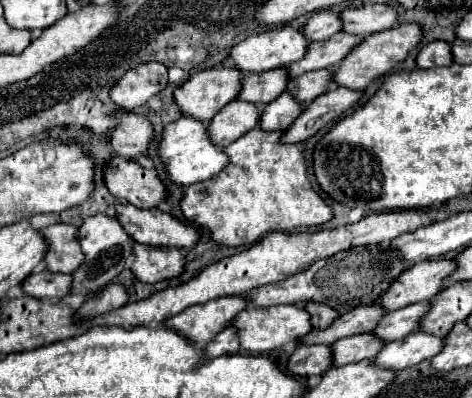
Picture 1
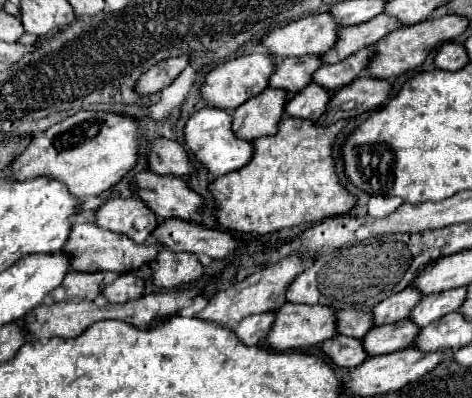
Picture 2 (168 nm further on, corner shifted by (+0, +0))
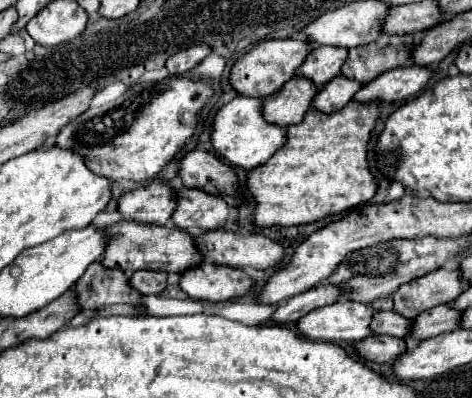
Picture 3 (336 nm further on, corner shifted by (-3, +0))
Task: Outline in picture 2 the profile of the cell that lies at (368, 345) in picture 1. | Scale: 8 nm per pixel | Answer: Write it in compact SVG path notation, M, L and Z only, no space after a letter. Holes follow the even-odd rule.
M400 320L388 326L374 326L374 330L370 330L366 338L362 338L362 344L368 356L390 354L410 346L418 330L420 328L414 326L412 320Z

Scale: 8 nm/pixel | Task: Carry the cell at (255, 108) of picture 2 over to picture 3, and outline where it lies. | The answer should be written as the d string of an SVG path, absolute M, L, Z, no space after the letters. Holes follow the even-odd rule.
M293 76L277 94L263 98L263 112L267 122L275 122L283 128L301 122L305 112L313 106L317 92L319 88L309 78Z

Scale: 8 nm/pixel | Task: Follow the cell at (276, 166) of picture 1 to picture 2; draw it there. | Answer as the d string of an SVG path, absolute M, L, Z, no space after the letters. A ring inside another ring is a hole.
M284 116L278 124L278 132L264 138L254 138L254 154L246 166L240 170L228 172L226 176L210 182L208 190L216 204L216 222L228 232L238 234L268 234L280 228L292 228L298 224L316 224L324 218L342 216L354 206L354 196L350 196L338 182L334 174L332 160L332 142L336 134L346 126L346 120L330 124L330 126L314 126L310 120L288 118Z

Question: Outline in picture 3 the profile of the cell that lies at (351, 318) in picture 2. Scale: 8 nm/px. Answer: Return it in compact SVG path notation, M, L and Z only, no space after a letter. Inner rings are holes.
M377 312L371 322L371 328L375 334L389 334L397 338L407 338L411 326L413 326L413 320L397 312Z

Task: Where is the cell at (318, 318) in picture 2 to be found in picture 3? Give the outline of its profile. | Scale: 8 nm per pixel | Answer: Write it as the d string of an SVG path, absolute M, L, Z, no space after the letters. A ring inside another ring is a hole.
M341 300L331 306L323 306L305 314L297 326L301 334L309 340L325 340L325 342L359 342L373 334L371 320L377 310L353 302Z

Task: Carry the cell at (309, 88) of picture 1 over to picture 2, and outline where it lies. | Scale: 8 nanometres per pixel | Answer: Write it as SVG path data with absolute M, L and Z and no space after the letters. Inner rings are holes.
M364 48L352 56L348 56L346 60L338 62L338 64L330 64L330 66L320 66L314 72L312 82L324 86L330 94L334 94L338 88L346 86L348 82L352 82L368 64L370 54L374 54L374 48Z

